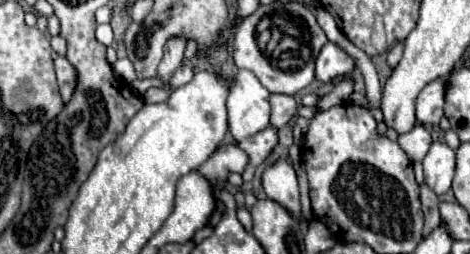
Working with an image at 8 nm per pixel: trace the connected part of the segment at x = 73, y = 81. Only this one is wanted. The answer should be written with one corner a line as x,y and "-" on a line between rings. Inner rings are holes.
57,57
55,59
55,71
57,71
61,97
63,97
65,103
69,103
73,93
75,93
75,87
77,87
77,71
65,57

